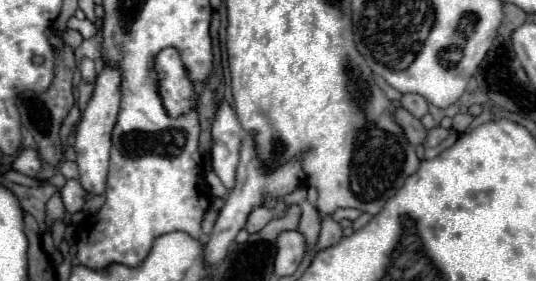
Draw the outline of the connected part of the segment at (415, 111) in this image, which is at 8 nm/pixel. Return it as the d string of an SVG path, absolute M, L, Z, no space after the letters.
M405 94L401 98L401 104L417 118L423 118L429 112L429 102L425 102L425 98L421 98L419 94Z

